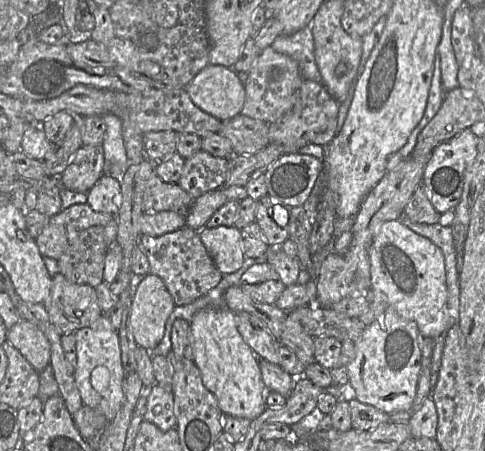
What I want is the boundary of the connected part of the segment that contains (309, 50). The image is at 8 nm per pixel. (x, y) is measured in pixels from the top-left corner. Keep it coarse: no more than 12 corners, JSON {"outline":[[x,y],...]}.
{"outline":[[311,23],[279,34],[272,48],[295,60],[303,79],[323,83]]}

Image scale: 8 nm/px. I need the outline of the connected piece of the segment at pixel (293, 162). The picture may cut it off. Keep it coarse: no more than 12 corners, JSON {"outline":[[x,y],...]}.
{"outline":[[287,153],[264,173],[269,197],[308,200],[324,164]]}

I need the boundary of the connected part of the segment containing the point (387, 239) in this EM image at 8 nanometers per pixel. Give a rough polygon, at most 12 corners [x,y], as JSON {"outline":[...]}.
{"outline":[[398,220],[370,249],[371,292],[421,337],[451,326],[444,256]]}

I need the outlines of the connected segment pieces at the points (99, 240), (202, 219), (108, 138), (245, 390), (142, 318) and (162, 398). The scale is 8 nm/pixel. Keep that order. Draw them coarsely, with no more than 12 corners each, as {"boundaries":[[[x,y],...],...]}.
{"boundaries":[[[116,218],[82,231],[57,260],[59,273],[93,288],[104,281]],[[243,186],[221,187],[193,200],[186,226],[196,231],[221,206],[248,196]],[[111,113],[102,144],[105,172],[121,183],[130,166],[121,120]],[[227,307],[189,327],[204,386],[250,421],[270,391]],[[148,273],[131,305],[138,346],[153,349],[176,305],[162,279]],[[155,383],[143,420],[177,430],[173,392]]]}

